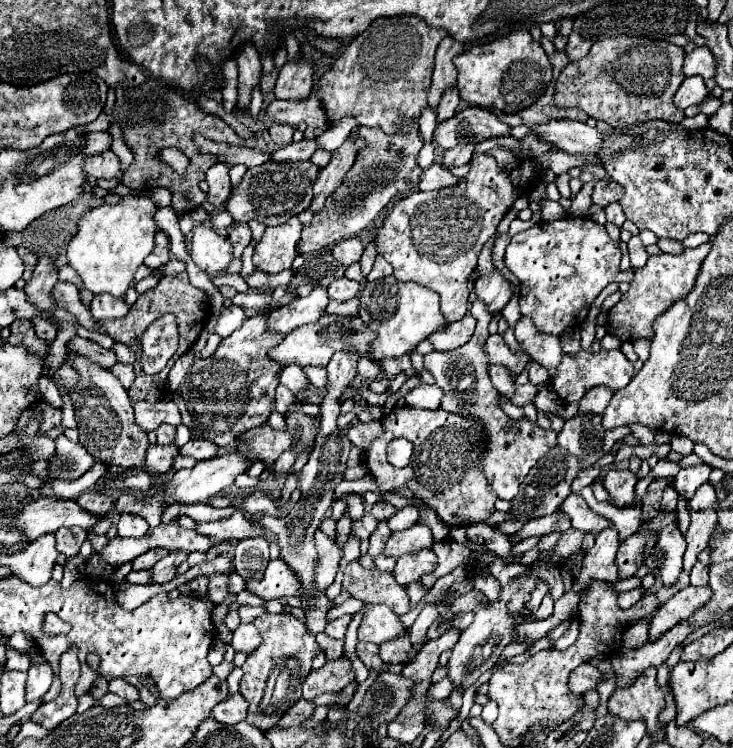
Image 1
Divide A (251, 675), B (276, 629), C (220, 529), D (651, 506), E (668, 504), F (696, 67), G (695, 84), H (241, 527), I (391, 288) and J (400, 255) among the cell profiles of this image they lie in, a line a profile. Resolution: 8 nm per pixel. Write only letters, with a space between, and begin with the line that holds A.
A B
C H
D
E
F
G
I
J

